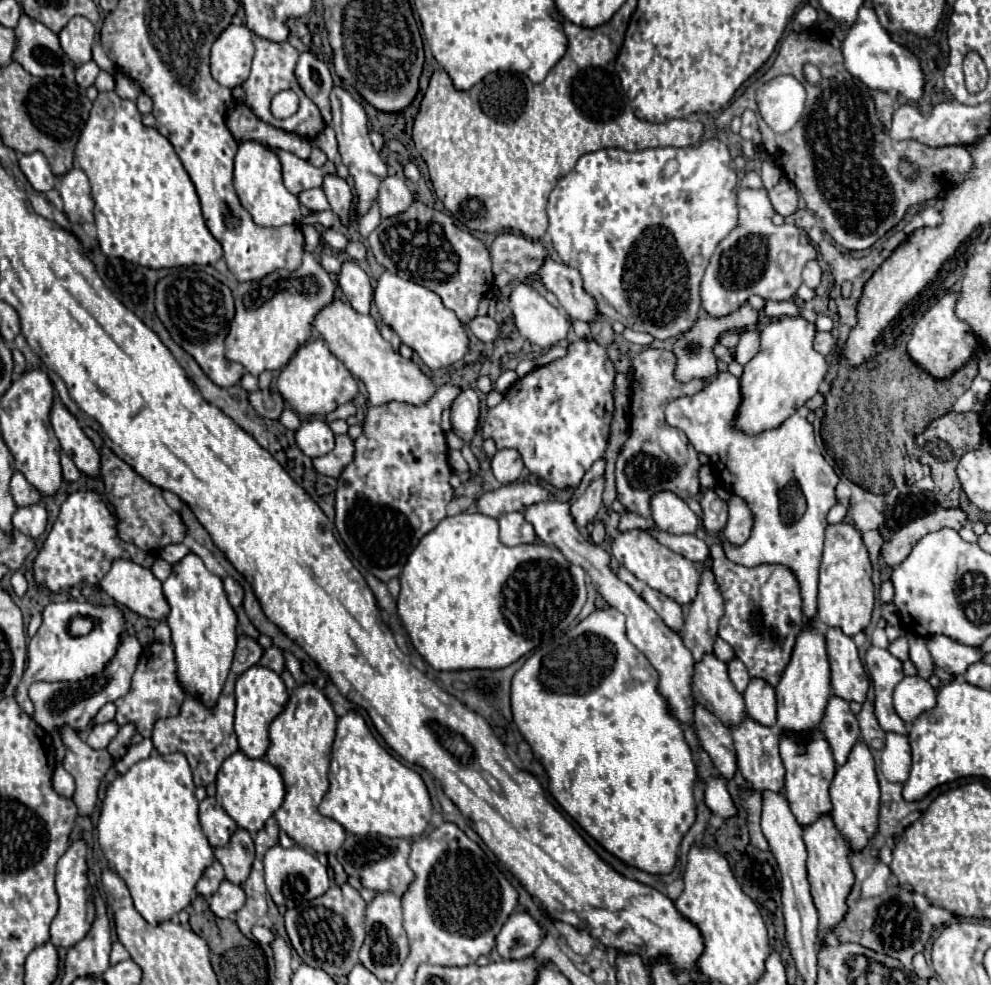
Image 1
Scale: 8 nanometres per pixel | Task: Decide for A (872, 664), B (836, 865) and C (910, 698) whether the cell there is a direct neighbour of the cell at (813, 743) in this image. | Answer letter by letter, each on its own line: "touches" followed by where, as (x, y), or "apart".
A: apart
B: touches (816, 818)
C: apart

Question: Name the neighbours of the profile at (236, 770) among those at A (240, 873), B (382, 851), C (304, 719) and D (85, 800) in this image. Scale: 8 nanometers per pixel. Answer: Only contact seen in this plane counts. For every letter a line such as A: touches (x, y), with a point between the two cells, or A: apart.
A: touches (246, 829)
B: apart
C: touches (282, 781)
D: apart

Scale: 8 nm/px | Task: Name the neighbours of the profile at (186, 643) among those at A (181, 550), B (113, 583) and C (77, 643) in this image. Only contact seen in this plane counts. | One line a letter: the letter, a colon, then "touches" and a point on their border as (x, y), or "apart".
A: touches (181, 559)
B: touches (166, 601)
C: apart

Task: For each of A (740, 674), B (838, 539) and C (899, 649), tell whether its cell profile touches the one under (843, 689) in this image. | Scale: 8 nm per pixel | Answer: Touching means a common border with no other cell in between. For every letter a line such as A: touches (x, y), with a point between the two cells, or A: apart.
A: apart
B: touches (840, 629)
C: apart

